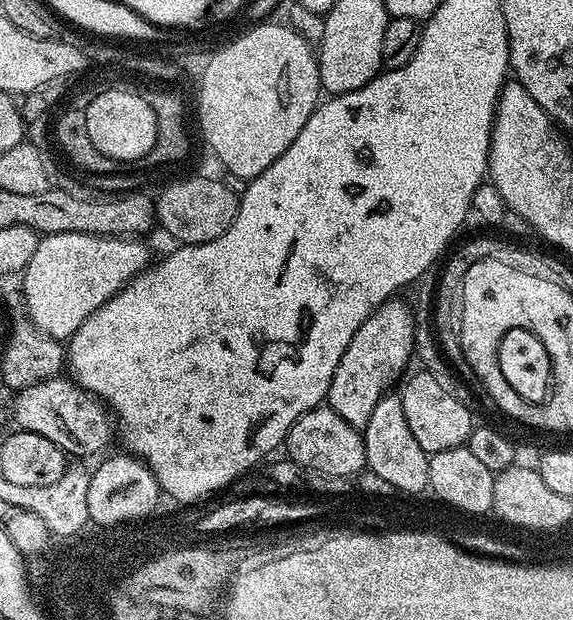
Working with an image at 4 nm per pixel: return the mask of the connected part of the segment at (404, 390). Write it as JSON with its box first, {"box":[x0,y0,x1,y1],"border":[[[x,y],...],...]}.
{"box":[400,371,476,453],"border":[[[426,371],[408,379],[401,384],[403,387],[400,387],[400,394],[404,417],[408,417],[408,429],[412,429],[416,441],[420,441],[420,449],[433,453],[463,446],[476,426],[476,420],[470,416],[469,409],[436,376]]]}

